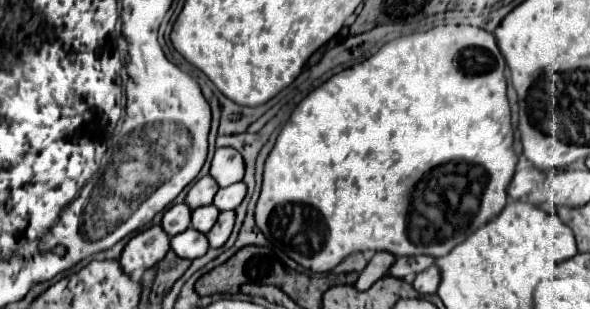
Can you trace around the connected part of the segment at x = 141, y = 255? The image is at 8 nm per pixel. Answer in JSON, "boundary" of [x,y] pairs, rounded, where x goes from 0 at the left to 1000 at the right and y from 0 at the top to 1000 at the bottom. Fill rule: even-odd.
{"boundary":[[[269,728],[246,741],[229,767],[222,767],[222,780],[212,793],[202,832],[205,877],[212,890],[229,890],[236,877],[256,871],[266,845],[280,832],[283,806],[286,806],[286,767]]]}

